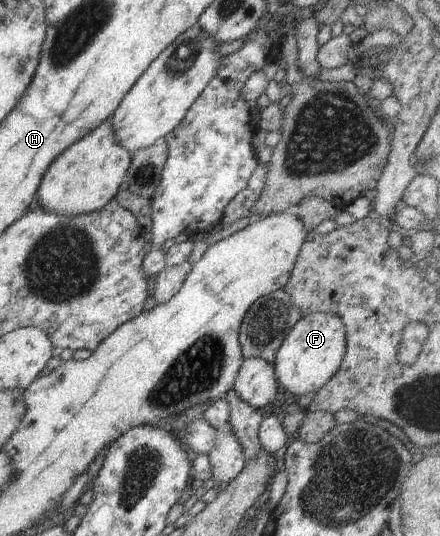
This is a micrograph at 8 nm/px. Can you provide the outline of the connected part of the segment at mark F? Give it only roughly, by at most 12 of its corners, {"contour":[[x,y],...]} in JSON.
{"contour":[[304,315],[273,360],[281,391],[296,399],[340,368],[345,324]]}

